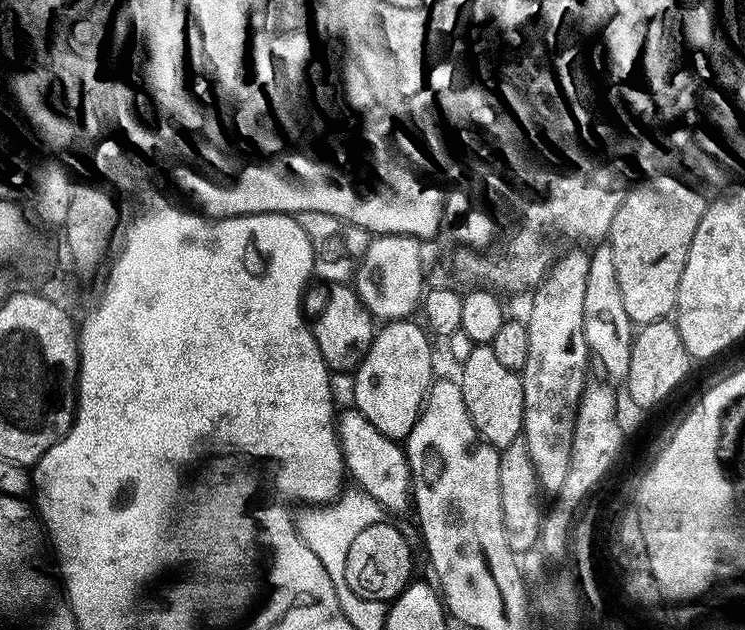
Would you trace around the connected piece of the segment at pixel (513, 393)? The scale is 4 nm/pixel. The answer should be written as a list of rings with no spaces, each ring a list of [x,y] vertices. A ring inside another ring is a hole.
[[[478,344],[470,350],[470,356],[459,365],[458,383],[470,422],[486,442],[498,450],[503,450],[514,441],[521,439],[524,431],[524,387],[520,376],[506,370],[501,360],[494,355],[491,344]]]

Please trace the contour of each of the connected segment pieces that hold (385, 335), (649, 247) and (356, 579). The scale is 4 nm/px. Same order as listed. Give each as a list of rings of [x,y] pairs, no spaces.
[[[405,318],[385,323],[373,338],[366,358],[362,358],[362,362],[354,369],[354,407],[370,422],[374,422],[382,434],[397,442],[410,434],[434,379],[429,333],[414,321]]]
[[[679,175],[649,176],[630,188],[622,206],[618,208],[618,214],[614,214],[614,222],[606,237],[607,243],[612,245],[614,266],[618,269],[618,286],[622,286],[622,298],[626,302],[626,314],[630,314],[636,326],[663,320],[675,313],[678,282],[682,282],[682,270],[686,270],[690,242],[694,242],[694,230],[698,230],[698,222],[702,222],[702,214],[709,205],[698,189],[691,188],[676,176]]]
[[[383,520],[366,526],[350,542],[344,575],[348,588],[359,598],[389,603],[411,583],[413,566],[412,548],[407,538],[390,520]]]

